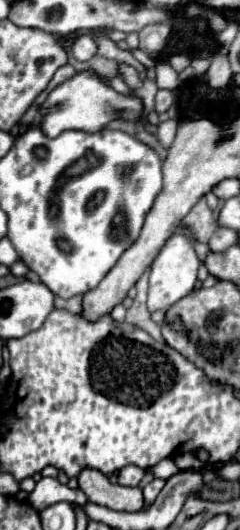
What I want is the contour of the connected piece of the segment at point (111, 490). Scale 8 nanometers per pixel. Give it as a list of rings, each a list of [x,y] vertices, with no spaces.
[[[86,469],[84,473],[80,473],[78,481],[88,501],[96,505],[104,505],[114,511],[140,511],[144,507],[140,487],[122,487],[118,483],[114,485],[108,477],[96,473],[94,469]]]

